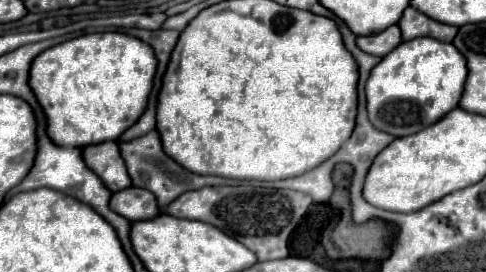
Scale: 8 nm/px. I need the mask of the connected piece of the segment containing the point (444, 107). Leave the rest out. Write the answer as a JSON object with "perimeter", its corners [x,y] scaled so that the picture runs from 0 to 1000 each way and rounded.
{"perimeter":[[[854,140],[829,154],[821,162],[821,176],[813,176],[813,191],[788,206],[755,287],[751,353],[759,449],[776,478],[805,500],[854,493],[895,456],[903,434],[944,390],[957,287],[957,213],[932,162],[887,140]]]}

